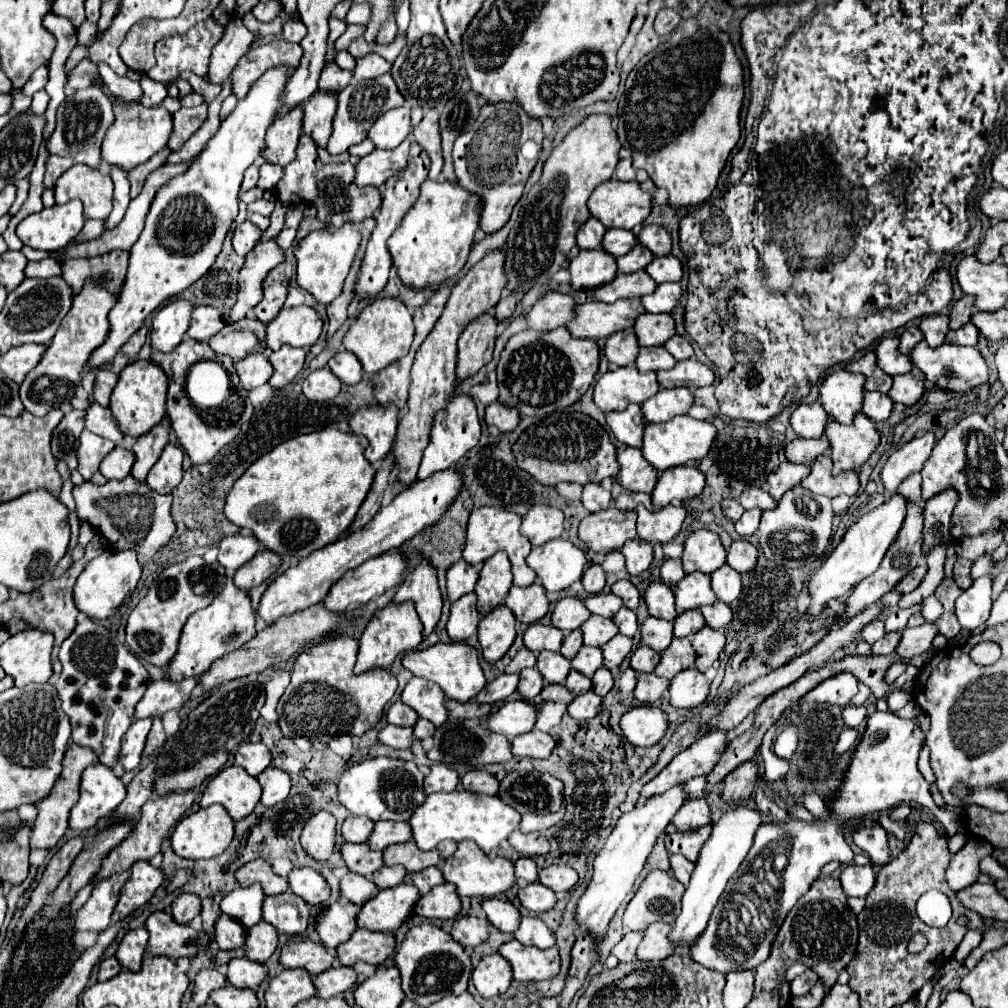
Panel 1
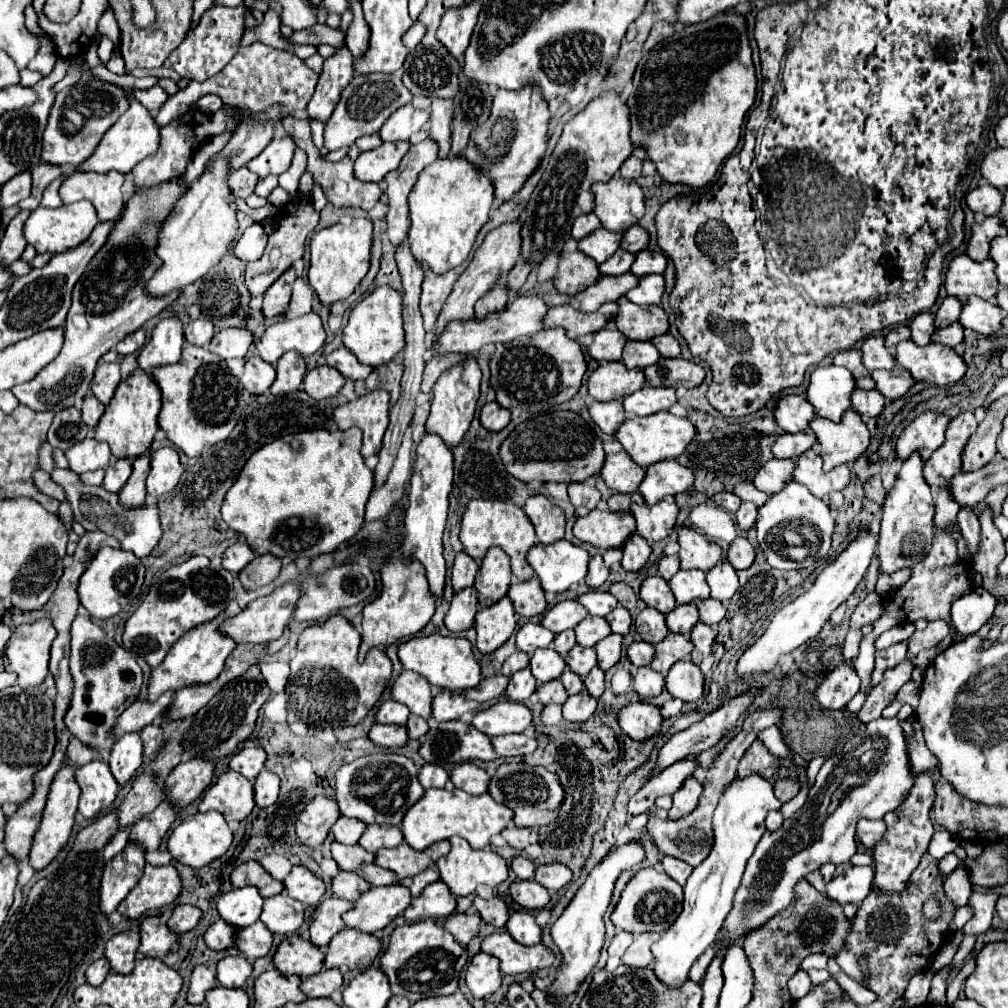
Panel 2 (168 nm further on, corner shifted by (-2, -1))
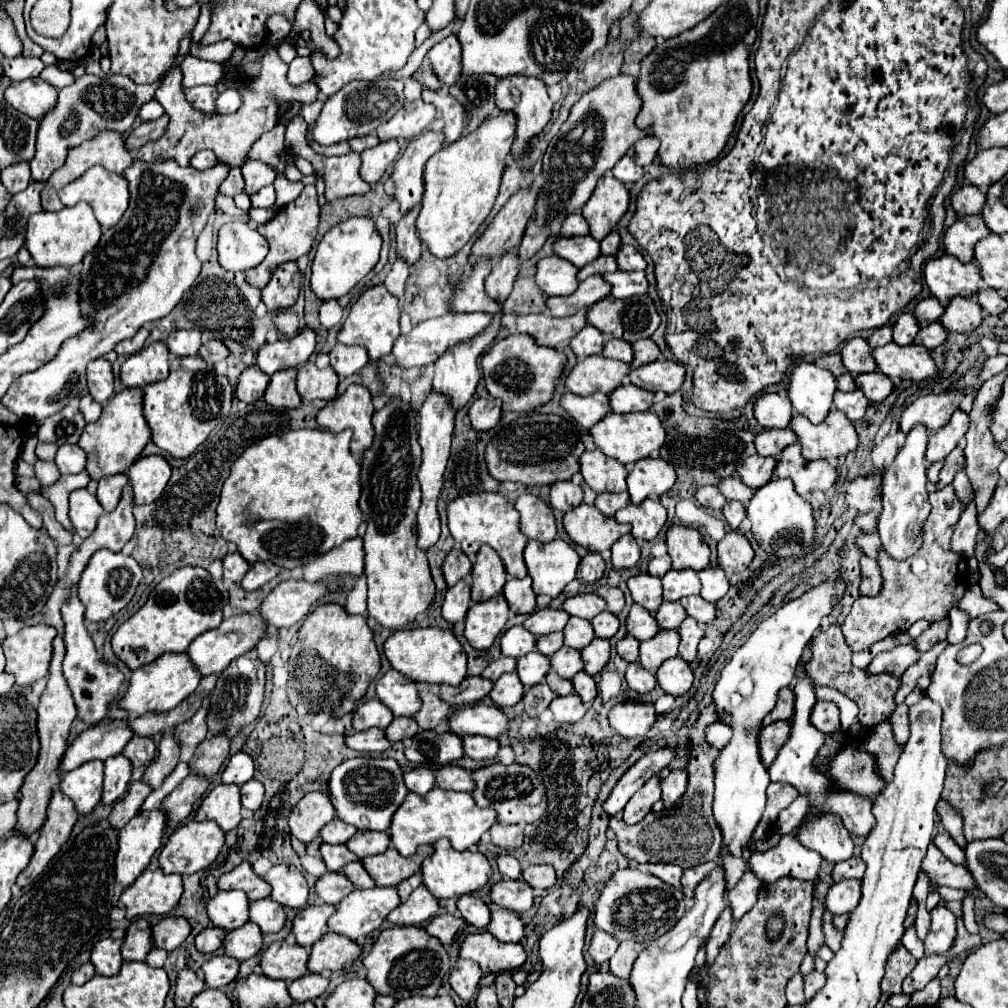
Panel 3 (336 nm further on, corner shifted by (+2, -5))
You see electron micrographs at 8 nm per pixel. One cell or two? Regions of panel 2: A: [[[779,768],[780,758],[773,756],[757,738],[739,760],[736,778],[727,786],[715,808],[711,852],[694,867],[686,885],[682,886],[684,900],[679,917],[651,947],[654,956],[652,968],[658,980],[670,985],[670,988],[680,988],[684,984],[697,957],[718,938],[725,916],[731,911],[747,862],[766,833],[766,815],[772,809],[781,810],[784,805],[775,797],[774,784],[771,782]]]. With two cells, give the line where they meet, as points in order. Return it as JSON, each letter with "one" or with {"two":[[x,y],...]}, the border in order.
{"A":{"two":[[736,778],[747,776],[750,773],[758,773],[770,781]]}}

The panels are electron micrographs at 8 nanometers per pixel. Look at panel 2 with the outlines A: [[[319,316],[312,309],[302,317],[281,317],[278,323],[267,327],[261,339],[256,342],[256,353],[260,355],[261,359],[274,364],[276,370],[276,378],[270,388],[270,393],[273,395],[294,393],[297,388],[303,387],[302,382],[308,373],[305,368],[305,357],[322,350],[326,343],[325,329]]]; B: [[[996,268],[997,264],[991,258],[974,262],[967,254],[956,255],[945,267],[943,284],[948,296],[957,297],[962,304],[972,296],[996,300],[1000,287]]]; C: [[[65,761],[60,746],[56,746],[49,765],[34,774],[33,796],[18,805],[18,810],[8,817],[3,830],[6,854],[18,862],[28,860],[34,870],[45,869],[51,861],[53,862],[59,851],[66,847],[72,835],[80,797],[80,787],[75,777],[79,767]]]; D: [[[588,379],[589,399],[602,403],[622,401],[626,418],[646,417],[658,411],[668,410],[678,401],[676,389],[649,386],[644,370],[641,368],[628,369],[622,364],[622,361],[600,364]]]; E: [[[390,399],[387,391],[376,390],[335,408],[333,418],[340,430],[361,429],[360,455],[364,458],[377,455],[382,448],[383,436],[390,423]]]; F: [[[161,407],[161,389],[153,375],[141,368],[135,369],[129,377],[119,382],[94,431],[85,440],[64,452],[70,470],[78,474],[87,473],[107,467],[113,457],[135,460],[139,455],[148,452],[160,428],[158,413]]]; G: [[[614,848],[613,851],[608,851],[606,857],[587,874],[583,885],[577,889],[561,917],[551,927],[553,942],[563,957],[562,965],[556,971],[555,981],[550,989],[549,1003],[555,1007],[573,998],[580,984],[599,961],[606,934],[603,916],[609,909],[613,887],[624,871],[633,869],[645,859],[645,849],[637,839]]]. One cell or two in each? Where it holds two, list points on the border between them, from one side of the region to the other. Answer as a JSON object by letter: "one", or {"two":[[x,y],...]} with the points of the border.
{"A":{"two":[[304,358],[296,350],[292,349],[287,350],[273,363]]},"B":"one","C":{"two":[[65,762],[50,782],[39,824],[32,836],[28,859]]},"D":{"two":[[648,385],[627,394],[621,400]]},"E":"one","F":{"two":[[92,433],[98,440],[103,440],[108,445],[113,456]]},"G":"one"}

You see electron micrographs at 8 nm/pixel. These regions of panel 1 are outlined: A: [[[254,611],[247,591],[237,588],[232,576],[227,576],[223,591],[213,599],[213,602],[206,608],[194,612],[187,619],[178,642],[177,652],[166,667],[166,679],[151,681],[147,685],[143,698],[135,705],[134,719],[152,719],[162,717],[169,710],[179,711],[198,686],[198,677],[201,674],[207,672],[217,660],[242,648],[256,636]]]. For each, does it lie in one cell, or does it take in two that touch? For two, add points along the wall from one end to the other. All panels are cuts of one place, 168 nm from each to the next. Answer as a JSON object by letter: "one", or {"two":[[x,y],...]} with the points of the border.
{"A":{"two":[[197,677],[186,677],[180,681],[165,679]]}}

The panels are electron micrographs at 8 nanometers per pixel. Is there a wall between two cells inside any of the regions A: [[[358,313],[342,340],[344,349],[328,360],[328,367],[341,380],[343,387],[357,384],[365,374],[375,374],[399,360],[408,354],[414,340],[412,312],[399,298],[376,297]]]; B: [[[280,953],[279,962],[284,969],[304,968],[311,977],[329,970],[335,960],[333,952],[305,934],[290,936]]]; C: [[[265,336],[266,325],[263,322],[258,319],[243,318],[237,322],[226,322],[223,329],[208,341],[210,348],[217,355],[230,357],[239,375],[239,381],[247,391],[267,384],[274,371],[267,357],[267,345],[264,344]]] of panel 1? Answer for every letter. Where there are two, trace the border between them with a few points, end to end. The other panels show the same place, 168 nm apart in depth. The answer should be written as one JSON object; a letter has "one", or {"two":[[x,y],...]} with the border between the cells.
{"A":{"two":[[344,349],[347,349],[356,357],[365,373]]},"B":"one","C":{"two":[[266,354],[263,352],[251,353],[233,362]]}}

